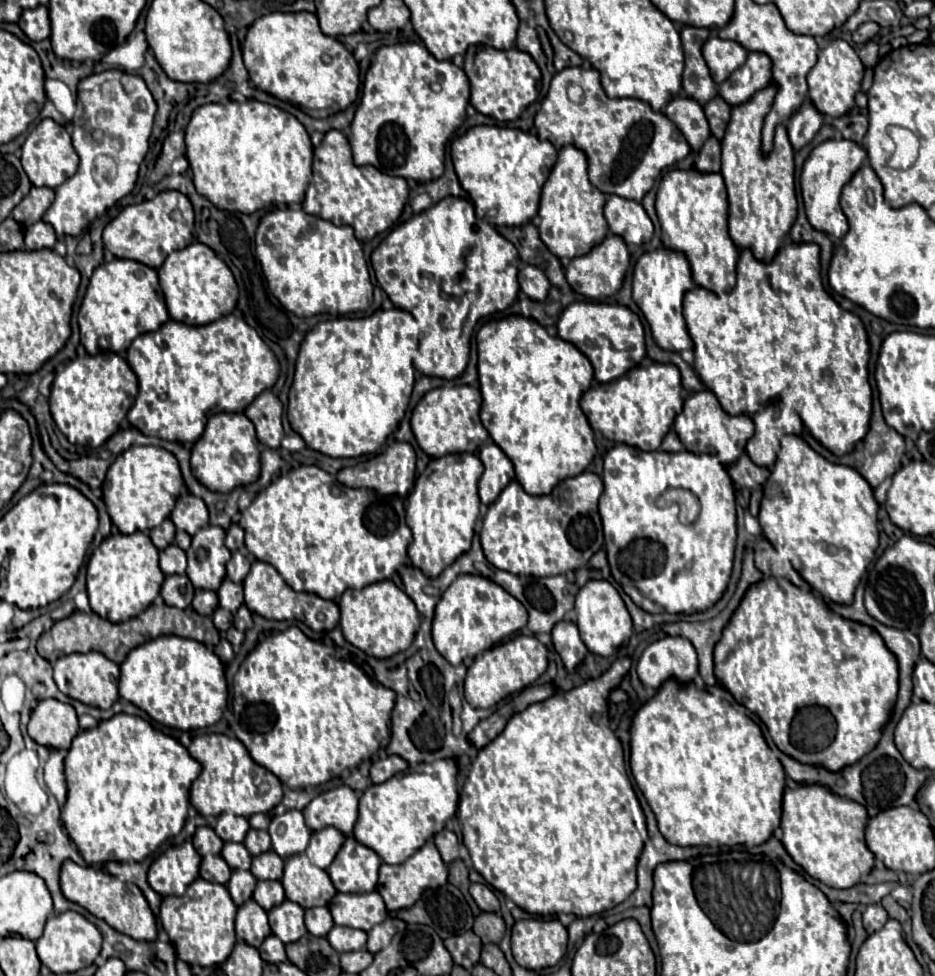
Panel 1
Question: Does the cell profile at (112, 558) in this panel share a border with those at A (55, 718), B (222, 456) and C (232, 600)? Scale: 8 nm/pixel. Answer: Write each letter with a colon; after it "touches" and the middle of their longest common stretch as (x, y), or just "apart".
A: apart
B: apart
C: apart

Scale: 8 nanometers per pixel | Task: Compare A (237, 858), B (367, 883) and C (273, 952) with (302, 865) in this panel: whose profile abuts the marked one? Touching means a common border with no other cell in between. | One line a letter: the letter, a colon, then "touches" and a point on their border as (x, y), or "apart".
A: apart
B: touches (331, 881)
C: apart

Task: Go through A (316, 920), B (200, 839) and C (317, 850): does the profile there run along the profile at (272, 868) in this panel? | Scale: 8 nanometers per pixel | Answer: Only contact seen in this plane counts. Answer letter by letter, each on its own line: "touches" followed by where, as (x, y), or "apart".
A: apart
B: apart
C: apart

